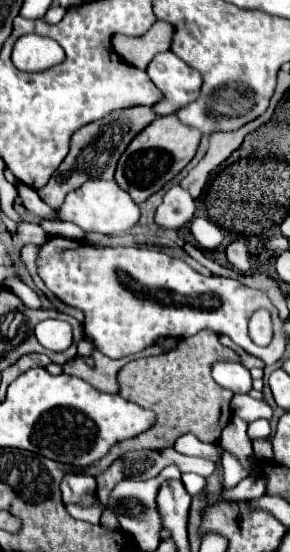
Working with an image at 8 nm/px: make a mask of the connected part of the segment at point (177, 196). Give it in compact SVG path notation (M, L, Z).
M175 183L163 197L163 203L157 209L155 221L165 229L179 229L183 227L195 211L193 197L187 189L183 189L179 183Z

